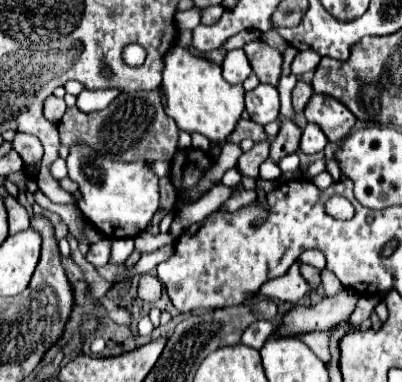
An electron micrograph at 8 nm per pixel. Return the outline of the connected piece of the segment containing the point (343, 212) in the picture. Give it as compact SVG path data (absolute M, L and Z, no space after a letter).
M332 196L325 203L325 210L329 215L339 220L350 220L354 216L354 208L344 196Z

